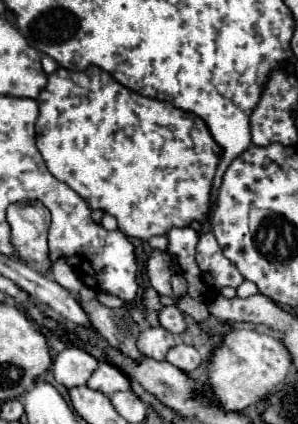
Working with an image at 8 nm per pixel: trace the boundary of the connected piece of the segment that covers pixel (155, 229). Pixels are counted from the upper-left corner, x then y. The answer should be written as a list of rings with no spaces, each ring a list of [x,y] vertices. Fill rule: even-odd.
[[[59,67],[55,73],[49,75],[45,89],[37,97],[37,105],[39,105],[39,117],[37,117],[37,123],[35,123],[37,149],[39,149],[41,157],[43,157],[49,173],[55,179],[63,181],[65,185],[69,185],[81,199],[85,199],[85,203],[89,205],[91,211],[101,209],[103,213],[113,215],[117,219],[117,225],[119,225],[121,233],[125,233],[127,237],[135,237],[135,239],[147,241],[153,235],[167,235],[167,231],[171,227],[187,227],[191,221],[203,223],[207,219],[207,211],[209,211],[209,203],[211,203],[211,187],[213,187],[215,169],[217,169],[219,159],[221,159],[221,149],[213,141],[207,125],[197,115],[181,111],[181,109],[173,107],[171,103],[137,95],[135,91],[129,91],[127,87],[121,87],[121,83],[117,83],[107,71],[101,71],[99,67],[87,67],[85,71],[77,71],[77,73]]]

